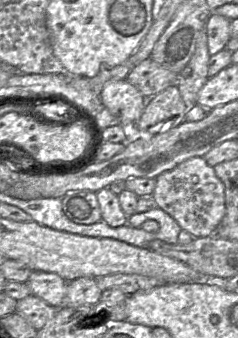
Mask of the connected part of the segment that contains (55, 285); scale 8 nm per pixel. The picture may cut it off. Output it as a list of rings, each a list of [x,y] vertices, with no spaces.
[[[32,271],[26,284],[30,293],[58,309],[64,305],[67,281],[55,273]]]

